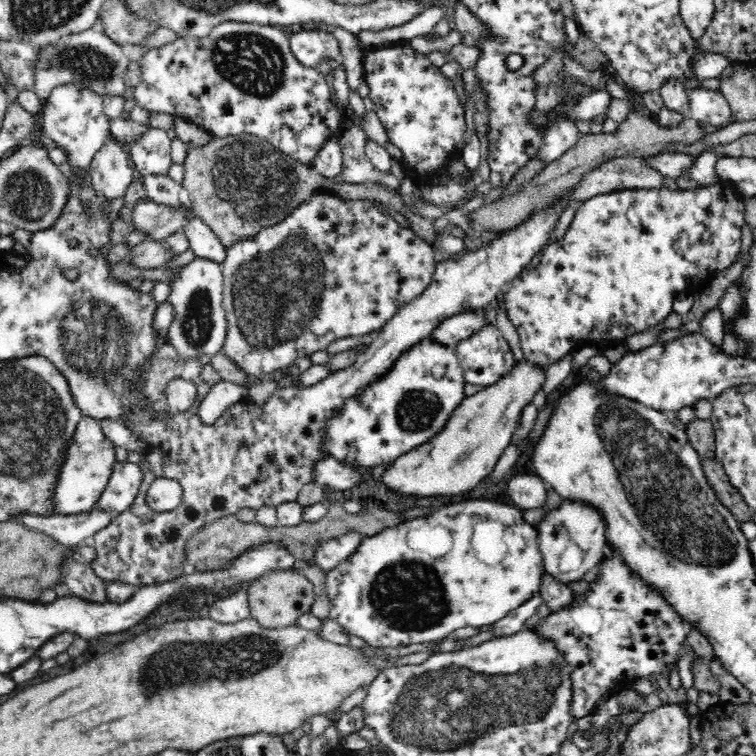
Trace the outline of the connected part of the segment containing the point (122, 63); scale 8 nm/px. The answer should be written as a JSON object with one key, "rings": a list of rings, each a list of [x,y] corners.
{"rings":[[[100,29],[86,30],[80,35],[73,35],[63,39],[58,46],[46,48],[38,58],[38,72],[36,72],[35,93],[40,99],[47,100],[54,87],[74,81],[78,85],[93,88],[99,94],[116,94],[122,96],[124,87],[124,74],[130,62],[124,46],[114,42]]]}

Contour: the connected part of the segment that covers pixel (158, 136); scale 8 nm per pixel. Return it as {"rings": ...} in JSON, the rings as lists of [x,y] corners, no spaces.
{"rings":[[[150,128],[144,136],[127,148],[129,160],[140,176],[168,176],[171,161],[171,139],[166,131]]]}

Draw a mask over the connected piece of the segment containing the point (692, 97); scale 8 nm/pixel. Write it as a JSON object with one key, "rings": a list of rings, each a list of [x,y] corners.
{"rings":[[[698,86],[689,95],[690,116],[710,129],[725,127],[735,122],[729,101],[719,90]]]}

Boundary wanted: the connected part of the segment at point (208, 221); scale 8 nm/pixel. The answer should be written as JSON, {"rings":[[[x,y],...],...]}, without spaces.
{"rings":[[[248,133],[213,137],[205,145],[195,146],[190,150],[183,169],[185,175],[181,185],[192,214],[211,228],[225,248],[244,238],[256,236],[255,234],[258,234],[264,227],[276,224],[303,200],[318,192],[338,192],[338,195],[354,200],[378,199],[396,211],[404,208],[399,194],[394,189],[371,181],[364,181],[360,184],[336,184],[333,179],[320,175],[315,169],[310,170],[303,162],[283,153],[264,137]]]}

